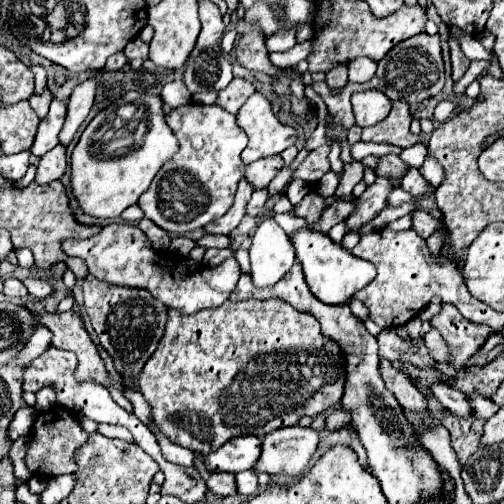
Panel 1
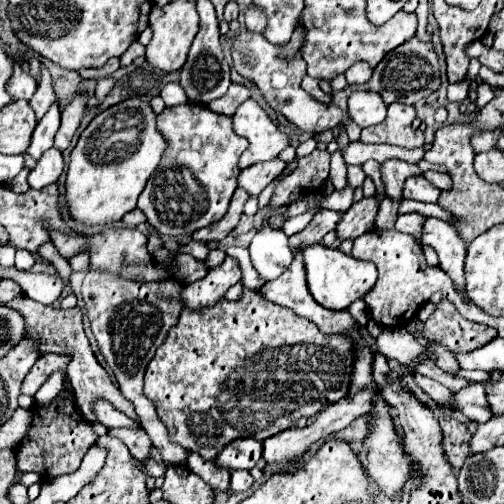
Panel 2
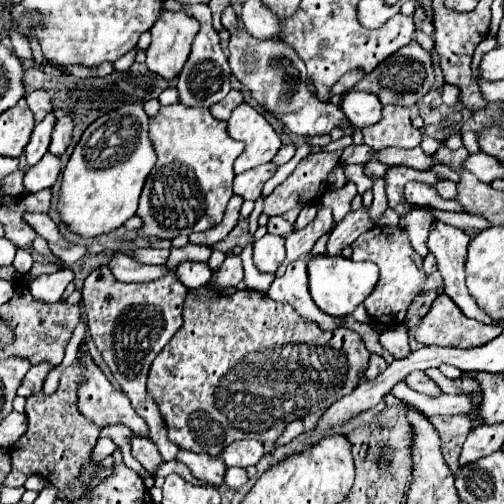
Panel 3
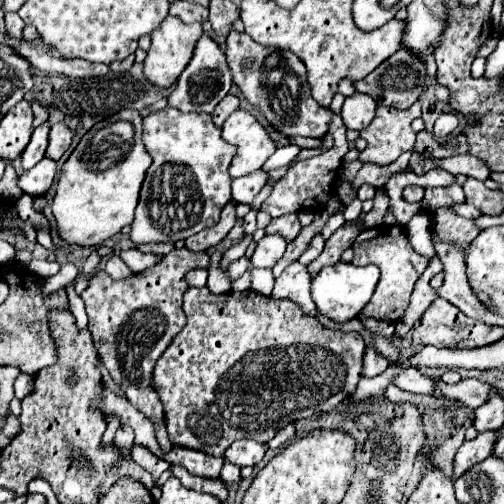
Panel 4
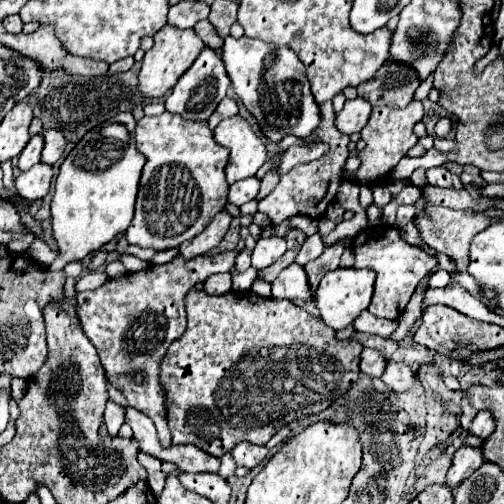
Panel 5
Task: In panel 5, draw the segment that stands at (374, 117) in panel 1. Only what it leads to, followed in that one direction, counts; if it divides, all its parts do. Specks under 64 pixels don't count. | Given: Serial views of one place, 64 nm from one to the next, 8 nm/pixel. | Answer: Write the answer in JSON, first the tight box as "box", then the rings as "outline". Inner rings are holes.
{"box":[336,96,372,134],"outline":[[[358,96],[354,100],[346,100],[344,108],[336,114],[336,128],[340,128],[340,132],[344,134],[360,132],[368,122],[370,112],[372,112],[372,106],[364,98]]]}

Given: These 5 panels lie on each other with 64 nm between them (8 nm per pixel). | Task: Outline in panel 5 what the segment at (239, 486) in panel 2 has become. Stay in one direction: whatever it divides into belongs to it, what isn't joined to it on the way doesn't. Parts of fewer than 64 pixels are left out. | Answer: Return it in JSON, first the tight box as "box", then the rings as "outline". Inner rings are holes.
{"box":[218,452,236,480],"outline":[[[226,452],[220,460],[222,460],[222,466],[220,466],[218,474],[220,474],[220,476],[224,476],[226,480],[228,480],[228,478],[232,478],[232,476],[234,476],[234,470],[236,470],[236,462],[232,460],[232,454],[230,454],[230,452]]]}

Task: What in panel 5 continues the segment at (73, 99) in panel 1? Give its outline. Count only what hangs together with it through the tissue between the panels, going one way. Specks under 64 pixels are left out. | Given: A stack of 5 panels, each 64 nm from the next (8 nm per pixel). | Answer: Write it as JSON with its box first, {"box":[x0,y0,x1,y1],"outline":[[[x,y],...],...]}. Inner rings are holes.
{"box":[40,130,66,166],"outline":[[[44,130],[42,136],[44,136],[44,150],[42,150],[40,162],[52,166],[62,156],[62,152],[66,148],[66,140],[60,130]]]}

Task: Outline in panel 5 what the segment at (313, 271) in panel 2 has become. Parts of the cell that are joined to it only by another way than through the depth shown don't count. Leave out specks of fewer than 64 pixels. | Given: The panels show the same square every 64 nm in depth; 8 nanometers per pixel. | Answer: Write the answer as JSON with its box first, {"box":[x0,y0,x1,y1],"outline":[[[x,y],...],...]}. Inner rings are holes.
{"box":[316,268,376,330],"outline":[[[338,268],[336,272],[328,272],[318,290],[316,290],[316,308],[320,310],[322,320],[334,328],[334,330],[342,330],[346,326],[350,326],[362,310],[368,308],[370,304],[370,296],[374,290],[374,278],[376,272],[372,270],[356,270],[356,268]]]}

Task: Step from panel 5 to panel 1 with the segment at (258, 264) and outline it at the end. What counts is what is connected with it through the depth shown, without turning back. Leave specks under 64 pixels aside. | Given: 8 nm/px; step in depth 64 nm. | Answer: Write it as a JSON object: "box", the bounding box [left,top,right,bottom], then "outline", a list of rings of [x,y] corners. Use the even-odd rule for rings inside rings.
{"box":[250,216,296,286],"outline":[[[268,216],[252,236],[250,262],[254,286],[276,284],[296,262],[290,238],[272,216]]]}

